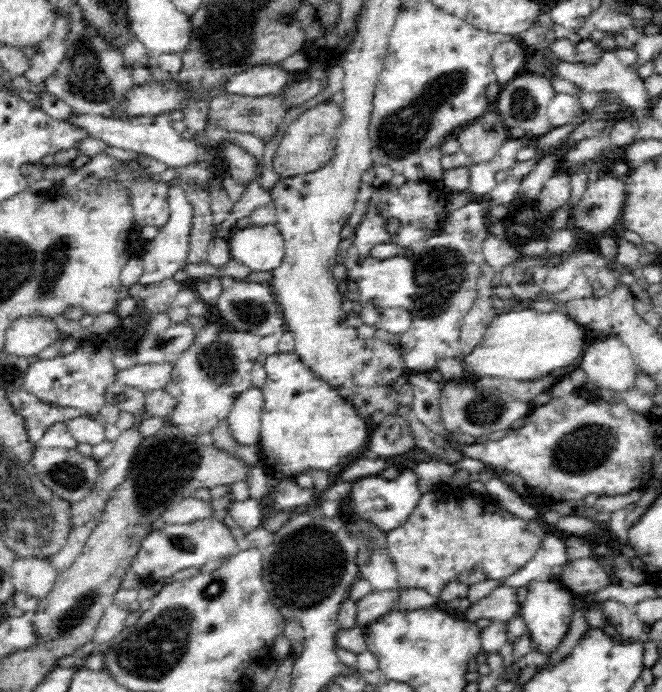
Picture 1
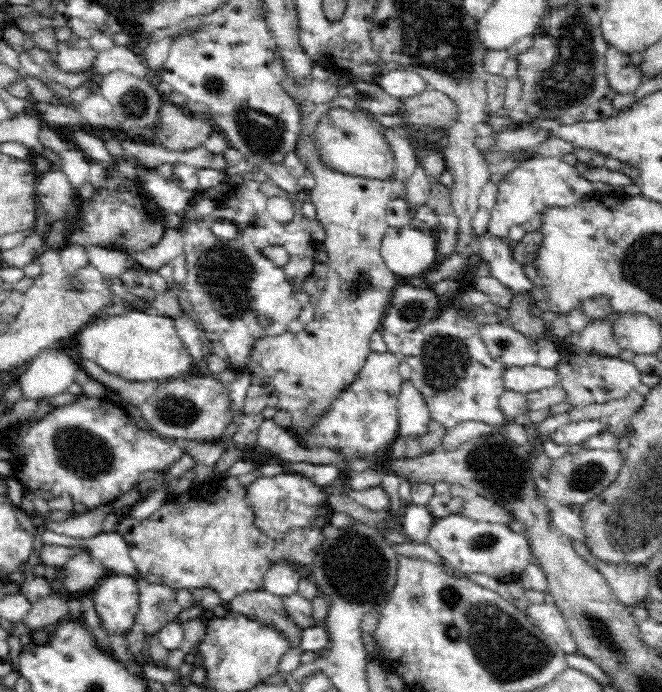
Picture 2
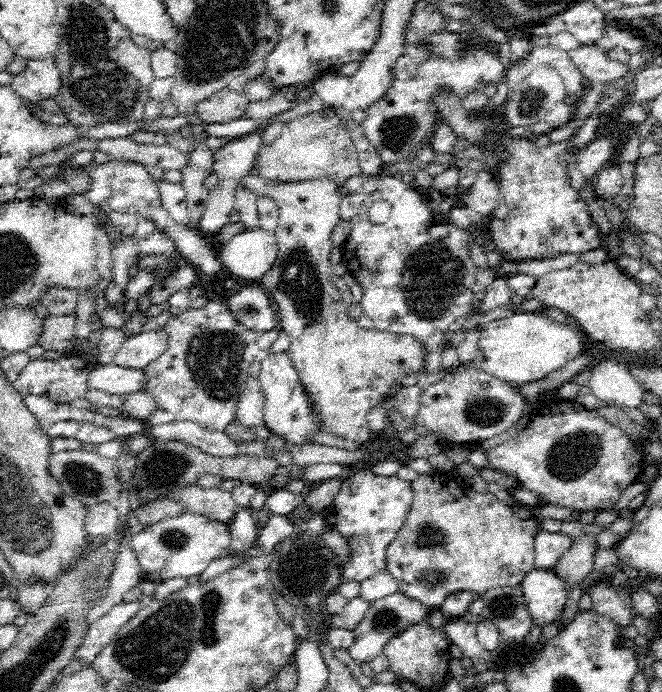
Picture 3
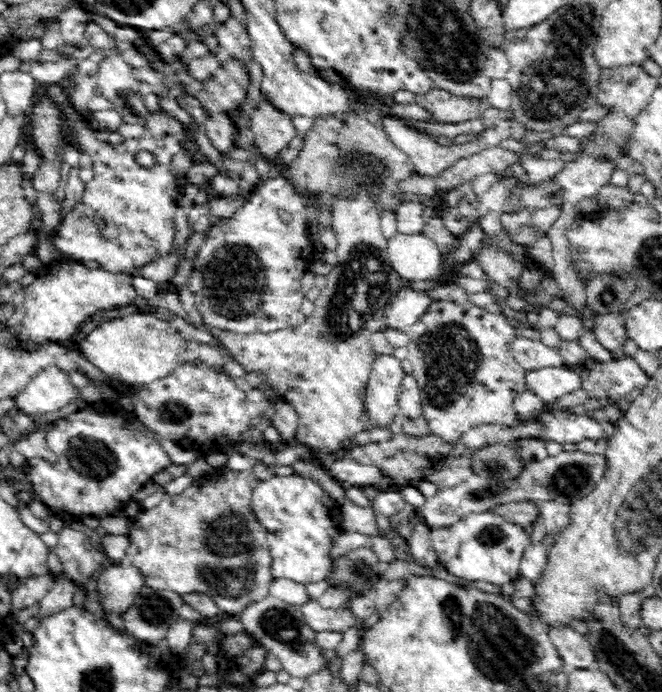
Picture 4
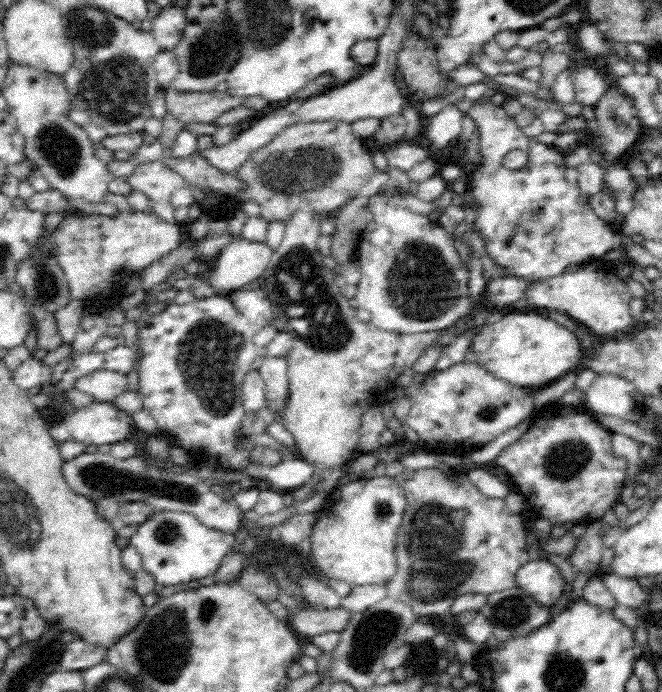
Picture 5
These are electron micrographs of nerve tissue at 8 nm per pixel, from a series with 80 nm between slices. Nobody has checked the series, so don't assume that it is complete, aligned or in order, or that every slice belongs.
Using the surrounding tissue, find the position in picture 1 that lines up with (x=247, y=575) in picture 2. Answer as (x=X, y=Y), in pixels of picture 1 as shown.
(x=414, y=575)

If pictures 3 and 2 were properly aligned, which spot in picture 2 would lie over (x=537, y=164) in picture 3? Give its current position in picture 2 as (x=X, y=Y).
(x=124, y=164)

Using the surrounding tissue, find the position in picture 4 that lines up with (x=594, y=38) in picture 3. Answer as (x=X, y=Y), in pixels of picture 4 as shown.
(x=67, y=38)

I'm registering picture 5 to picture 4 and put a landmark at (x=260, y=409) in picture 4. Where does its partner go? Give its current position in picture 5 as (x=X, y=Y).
(x=401, y=409)

